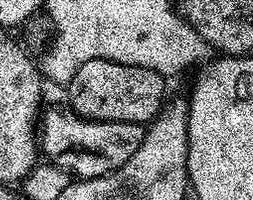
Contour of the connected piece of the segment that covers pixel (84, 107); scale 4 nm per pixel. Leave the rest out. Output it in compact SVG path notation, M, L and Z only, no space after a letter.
M112 59L85 61L65 84L70 110L92 121L150 124L165 106L168 80L153 69L134 67Z

